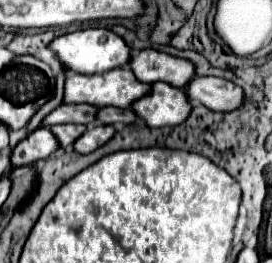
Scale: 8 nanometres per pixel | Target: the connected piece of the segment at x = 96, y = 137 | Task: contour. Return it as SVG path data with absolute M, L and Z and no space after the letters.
M97 124L95 128L87 130L77 142L75 142L75 150L81 152L81 154L89 154L93 150L97 150L99 146L103 146L105 142L109 142L115 134L115 128L113 126L103 126L103 124Z

